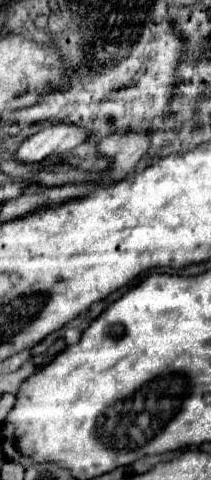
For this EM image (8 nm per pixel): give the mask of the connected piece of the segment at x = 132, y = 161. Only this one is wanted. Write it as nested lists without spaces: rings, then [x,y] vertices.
[[[113,131],[99,143],[99,153],[113,157],[113,165],[109,167],[109,175],[105,177],[103,185],[123,179],[129,175],[137,163],[147,155],[151,147],[151,131]]]

